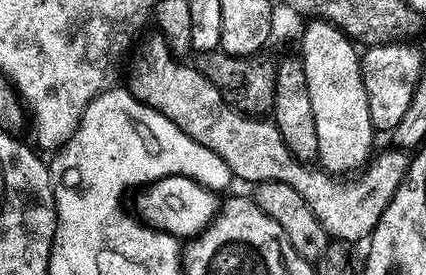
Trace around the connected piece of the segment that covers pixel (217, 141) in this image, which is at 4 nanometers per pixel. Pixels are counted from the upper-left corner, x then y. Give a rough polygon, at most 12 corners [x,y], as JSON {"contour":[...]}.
{"contour":[[153,33],[127,89],[238,180],[291,185],[334,240],[373,238],[409,174],[404,150],[356,177],[293,155]]}

